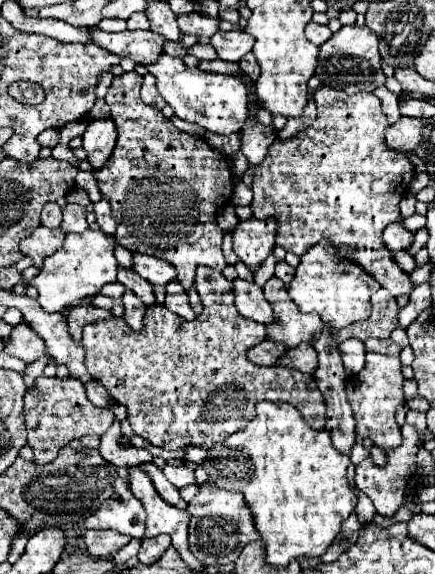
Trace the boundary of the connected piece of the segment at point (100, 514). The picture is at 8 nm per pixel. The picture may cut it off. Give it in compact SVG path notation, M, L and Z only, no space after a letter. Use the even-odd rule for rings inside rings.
M118 477L114 481L112 497L106 503L102 503L102 507L94 515L90 515L90 519L86 519L84 525L86 529L116 529L116 531L122 531L124 535L142 539L144 519L146 519L146 513L142 503L134 499L124 479Z

